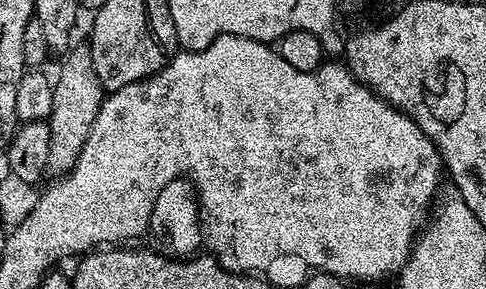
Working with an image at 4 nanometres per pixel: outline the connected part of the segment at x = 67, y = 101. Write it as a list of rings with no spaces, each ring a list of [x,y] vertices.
[[[71,50],[65,56],[67,59],[63,61],[62,68],[58,71],[58,79],[56,75],[52,83],[54,96],[52,97],[52,113],[48,120],[52,133],[52,145],[48,145],[48,168],[53,174],[55,171],[55,176],[58,177],[65,175],[76,165],[76,161],[80,157],[80,151],[84,149],[84,143],[88,141],[88,133],[92,133],[92,125],[100,113],[104,98],[104,88],[101,81],[96,77],[96,69],[92,65],[89,50],[73,51]]]

